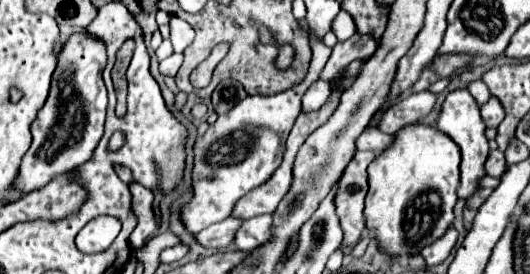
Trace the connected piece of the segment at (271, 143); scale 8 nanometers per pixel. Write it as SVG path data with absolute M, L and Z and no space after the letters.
M305 20L297 22L309 34L309 44L313 50L307 78L291 90L275 96L247 96L231 112L219 116L217 122L209 126L209 130L193 144L193 196L187 204L181 206L181 222L187 232L197 234L203 228L227 218L241 196L267 182L279 168L285 138L301 114L301 98L305 90L319 78L319 72L331 56L331 48L325 46L321 38L315 38L311 34L309 24Z

